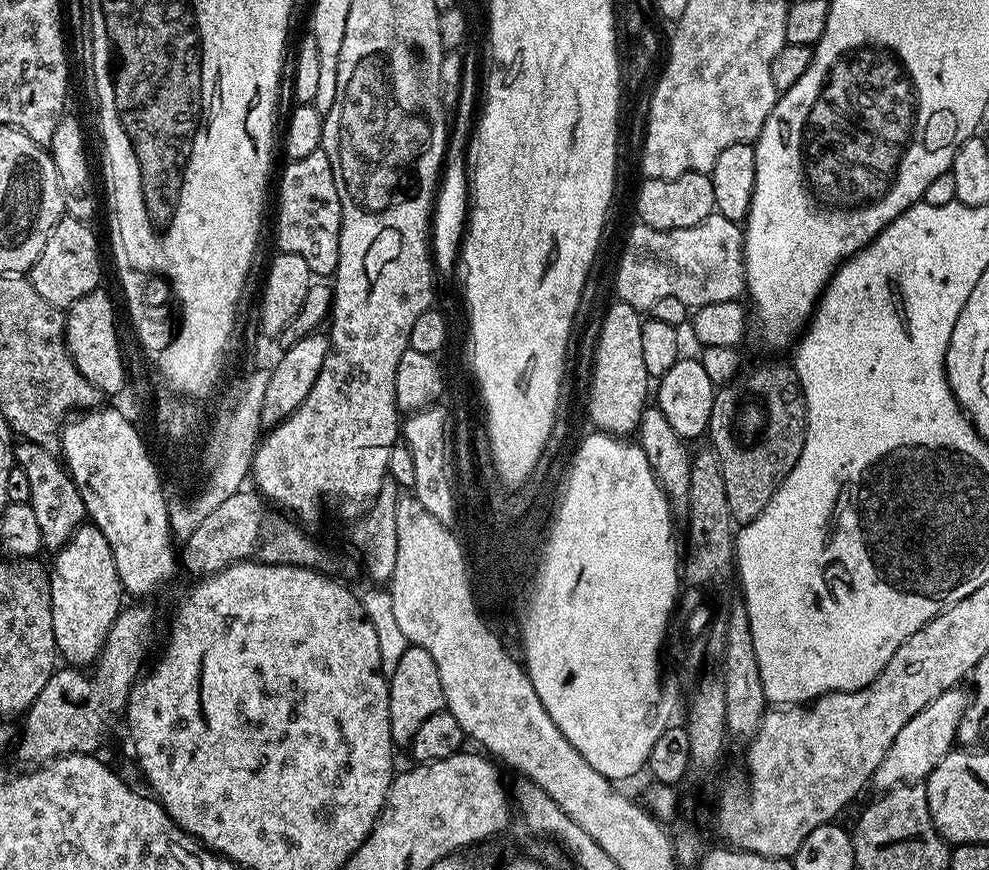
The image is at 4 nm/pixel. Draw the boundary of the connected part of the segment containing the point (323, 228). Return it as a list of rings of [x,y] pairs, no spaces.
[[[318,147],[310,154],[306,154],[306,158],[298,158],[291,161],[287,165],[289,168],[280,176],[280,209],[276,212],[276,248],[281,252],[289,252],[290,254],[298,254],[298,258],[304,259],[306,266],[310,266],[313,277],[328,278],[335,273],[338,266],[338,250],[340,249],[340,231],[342,230],[342,202],[338,198],[338,186],[334,182],[334,170],[330,166],[330,158],[326,158],[323,147]]]

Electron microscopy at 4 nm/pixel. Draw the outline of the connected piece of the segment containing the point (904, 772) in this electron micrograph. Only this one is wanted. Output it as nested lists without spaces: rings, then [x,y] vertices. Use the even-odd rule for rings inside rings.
[[[957,686],[946,690],[930,706],[926,706],[902,730],[898,730],[898,738],[894,738],[894,746],[882,758],[878,770],[873,774],[870,784],[876,790],[887,790],[897,788],[899,784],[914,784],[927,781],[928,775],[946,758],[946,754],[953,751],[957,743],[956,731],[960,725],[962,714],[968,709],[970,699],[967,691],[963,692],[963,687]]]

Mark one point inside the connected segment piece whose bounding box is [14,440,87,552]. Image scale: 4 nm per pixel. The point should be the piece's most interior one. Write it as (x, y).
(59, 509)

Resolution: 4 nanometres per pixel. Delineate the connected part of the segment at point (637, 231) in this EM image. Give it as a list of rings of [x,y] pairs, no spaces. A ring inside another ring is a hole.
[[[719,214],[708,216],[698,226],[682,230],[654,230],[637,223],[628,232],[620,265],[616,268],[616,292],[621,301],[638,310],[651,310],[658,298],[678,298],[678,302],[698,309],[704,304],[726,302],[739,297],[746,288],[746,257],[744,255],[745,233],[735,220]]]

